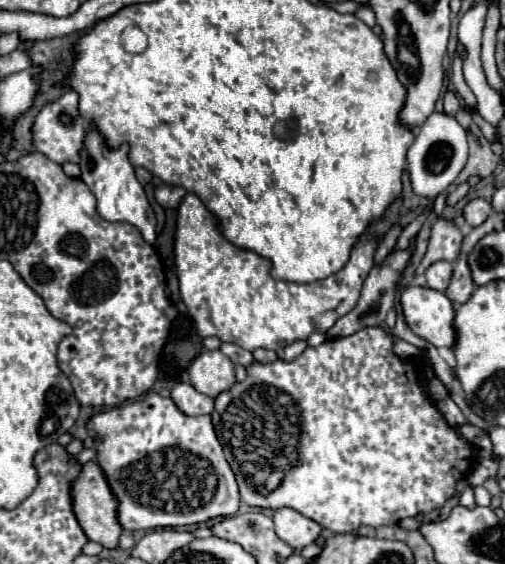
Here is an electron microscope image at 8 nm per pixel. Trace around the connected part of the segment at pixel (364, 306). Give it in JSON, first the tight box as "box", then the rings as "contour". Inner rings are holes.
{"box":[326,249,412,339],"contour":[[[406,249],[406,251],[398,251],[398,253],[390,253],[386,257],[386,261],[380,265],[380,267],[374,267],[370,271],[370,275],[366,277],[366,283],[364,283],[364,289],[362,289],[362,297],[358,301],[358,305],[346,313],[344,317],[340,317],[332,329],[326,331],[328,339],[332,337],[346,337],[346,335],[352,335],[354,331],[360,331],[362,327],[374,327],[374,325],[382,325],[384,319],[386,319],[386,313],[392,309],[394,305],[394,287],[400,279],[400,271],[406,267],[406,261],[410,257],[412,249]]]}

